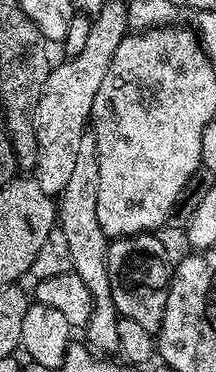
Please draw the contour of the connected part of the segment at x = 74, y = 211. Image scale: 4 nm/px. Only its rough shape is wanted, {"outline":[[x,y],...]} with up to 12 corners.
{"outline":[[80,138],[76,167],[57,197],[71,269],[94,313],[84,329],[95,349],[118,347],[110,297],[108,237],[96,218],[96,138]]}

